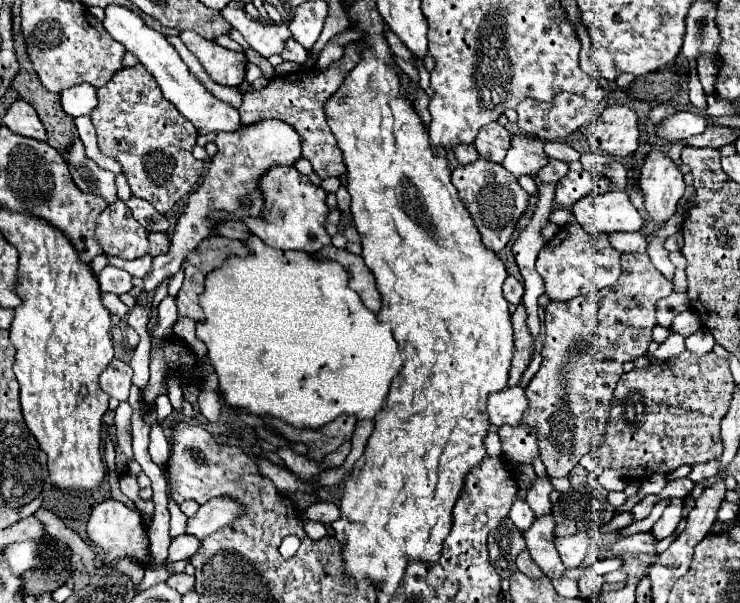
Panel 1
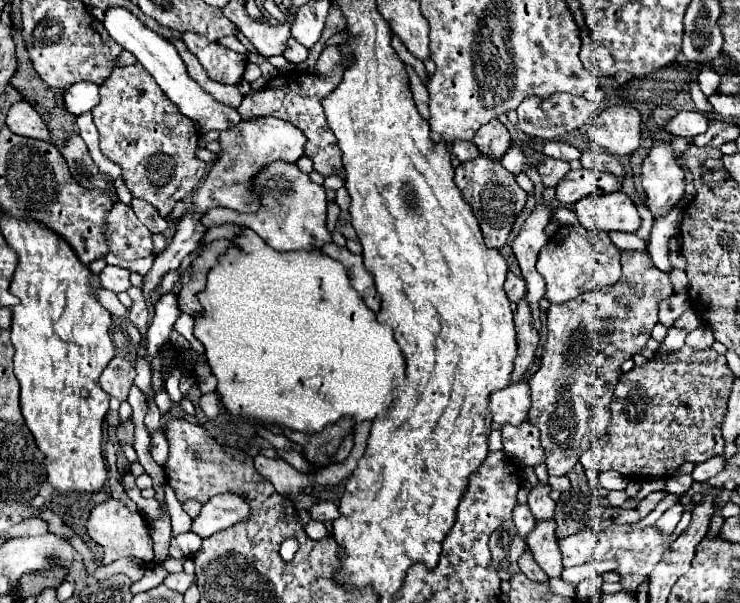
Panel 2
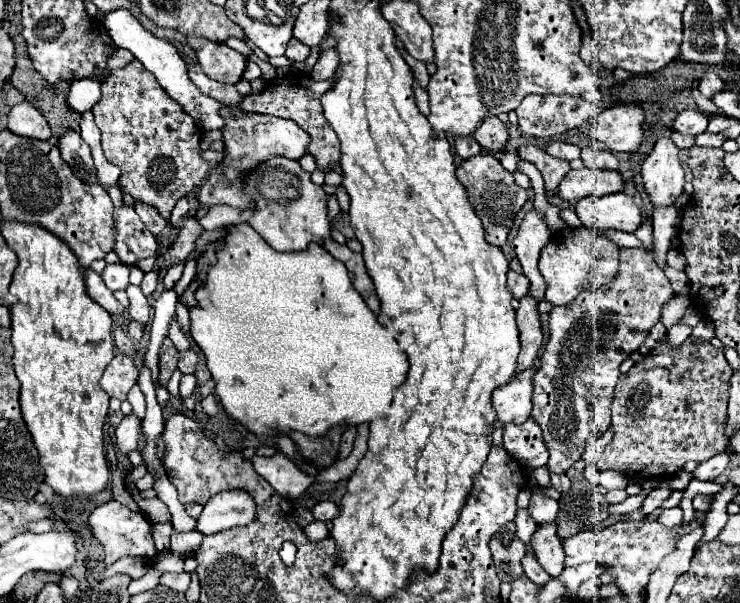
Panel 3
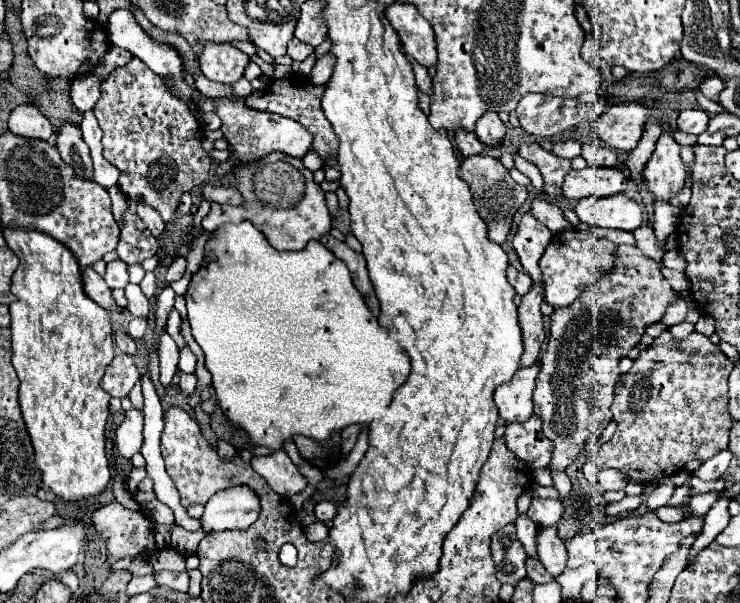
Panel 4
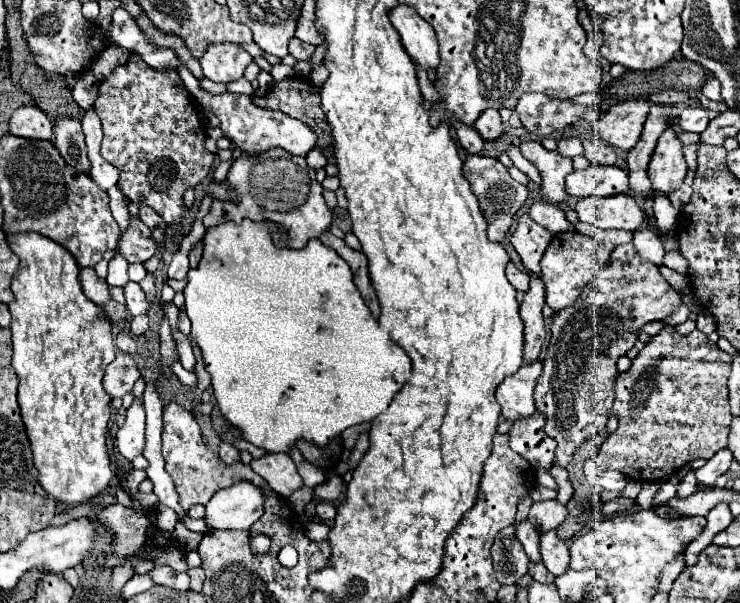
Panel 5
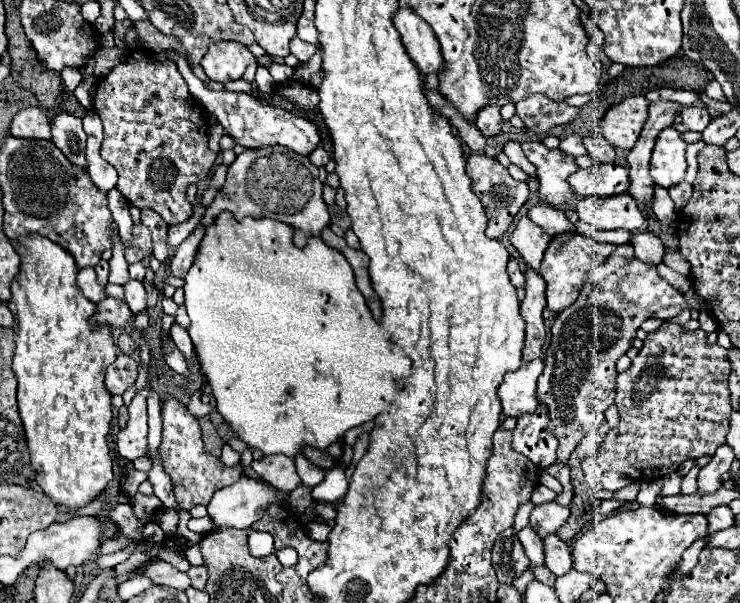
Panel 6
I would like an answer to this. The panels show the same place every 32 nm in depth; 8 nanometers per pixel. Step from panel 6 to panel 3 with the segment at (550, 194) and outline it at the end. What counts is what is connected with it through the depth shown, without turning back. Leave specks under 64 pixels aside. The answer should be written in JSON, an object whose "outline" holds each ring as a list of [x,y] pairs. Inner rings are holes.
{"outline":[[[532,144],[520,146],[520,156],[524,156],[524,160],[532,162],[540,170],[546,190],[556,194],[556,188],[560,186],[560,180],[568,174],[570,164],[566,160],[558,160],[558,158],[548,156],[544,150],[540,150],[538,146],[532,146]]]}

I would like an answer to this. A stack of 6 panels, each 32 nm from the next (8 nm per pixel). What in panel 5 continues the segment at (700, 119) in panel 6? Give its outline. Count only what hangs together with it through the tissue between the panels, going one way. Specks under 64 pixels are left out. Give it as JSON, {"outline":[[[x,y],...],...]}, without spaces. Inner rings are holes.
{"outline":[[[684,108],[680,112],[680,120],[678,120],[678,124],[684,132],[696,132],[696,134],[702,134],[706,130],[708,122],[710,122],[710,114],[704,108]]]}

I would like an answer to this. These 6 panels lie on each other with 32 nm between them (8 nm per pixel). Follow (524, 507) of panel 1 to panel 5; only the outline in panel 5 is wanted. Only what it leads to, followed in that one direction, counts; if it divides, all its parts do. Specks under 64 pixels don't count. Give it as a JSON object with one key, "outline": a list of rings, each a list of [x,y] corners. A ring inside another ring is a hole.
{"outline":[[[522,520],[520,524],[516,524],[516,538],[522,542],[528,558],[532,562],[538,562],[540,560],[540,538],[530,520]]]}

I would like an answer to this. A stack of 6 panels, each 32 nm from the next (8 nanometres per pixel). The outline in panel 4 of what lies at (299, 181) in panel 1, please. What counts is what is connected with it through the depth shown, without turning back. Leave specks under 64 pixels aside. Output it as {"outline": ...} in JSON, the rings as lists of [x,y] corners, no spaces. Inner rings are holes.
{"outline":[[[274,154],[264,160],[256,160],[256,164],[250,166],[236,166],[232,180],[236,180],[246,202],[240,208],[212,204],[208,216],[202,220],[204,230],[214,232],[222,224],[240,224],[250,220],[276,250],[302,250],[310,240],[320,240],[326,236],[330,232],[330,214],[326,208],[324,190],[314,182],[312,172],[308,180],[308,172],[304,170],[300,158],[280,158],[280,154]]]}

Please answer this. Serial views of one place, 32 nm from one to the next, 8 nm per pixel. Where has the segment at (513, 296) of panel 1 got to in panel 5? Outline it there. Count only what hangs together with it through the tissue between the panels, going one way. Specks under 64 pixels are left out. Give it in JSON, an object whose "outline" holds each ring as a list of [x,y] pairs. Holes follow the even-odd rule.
{"outline":[[[508,264],[508,280],[518,292],[526,292],[530,284],[530,276],[526,272],[520,272],[514,264]]]}

